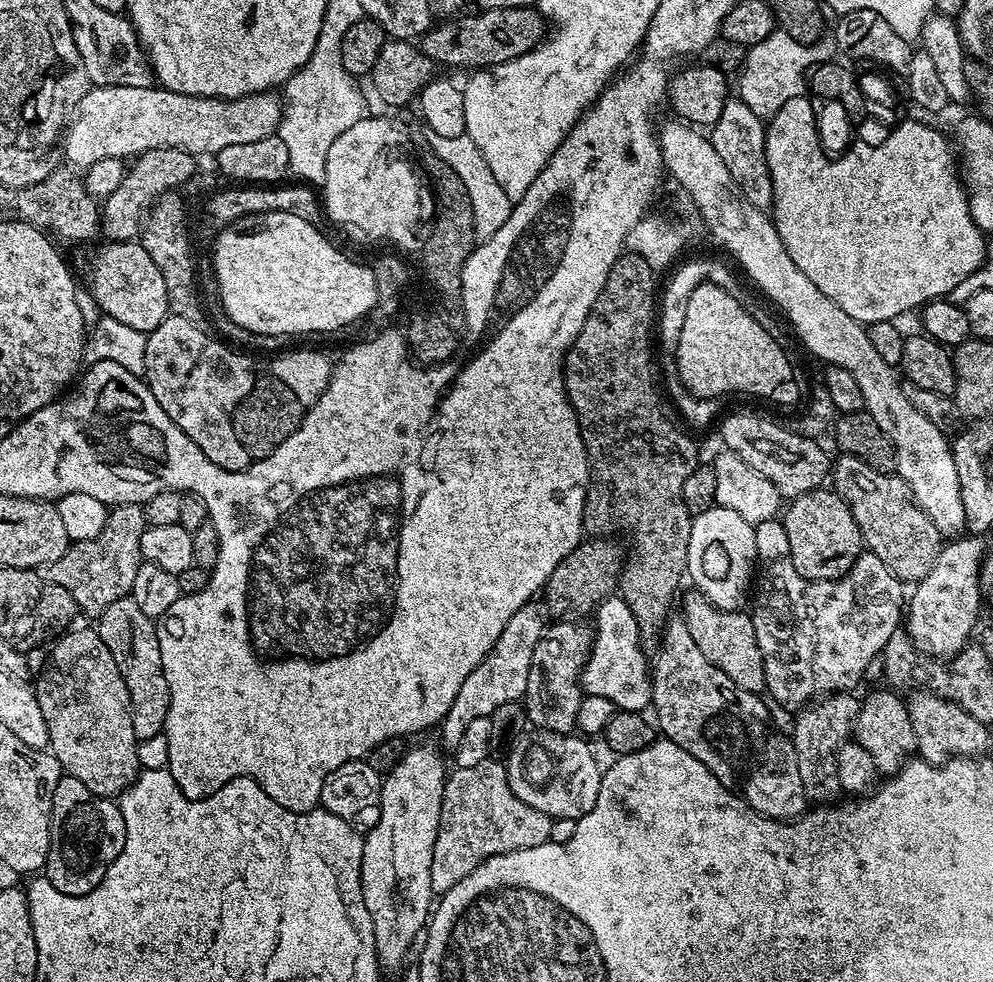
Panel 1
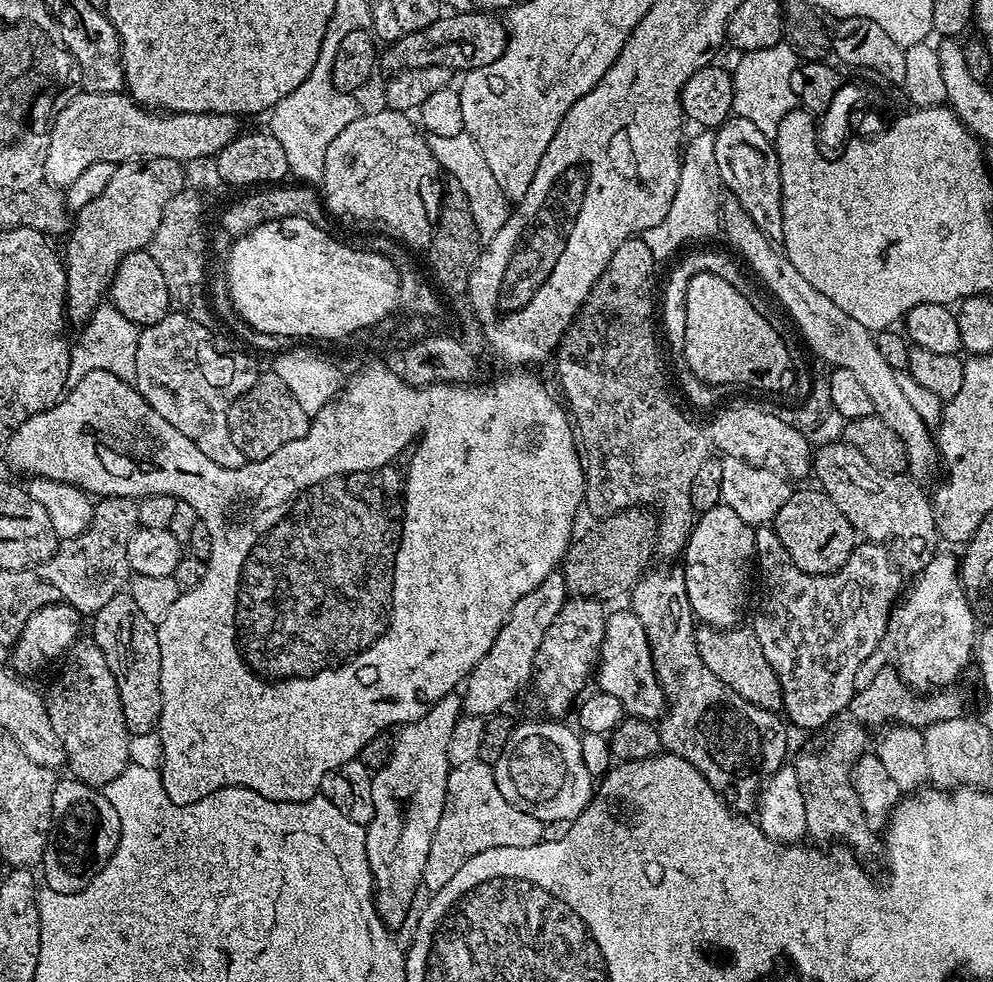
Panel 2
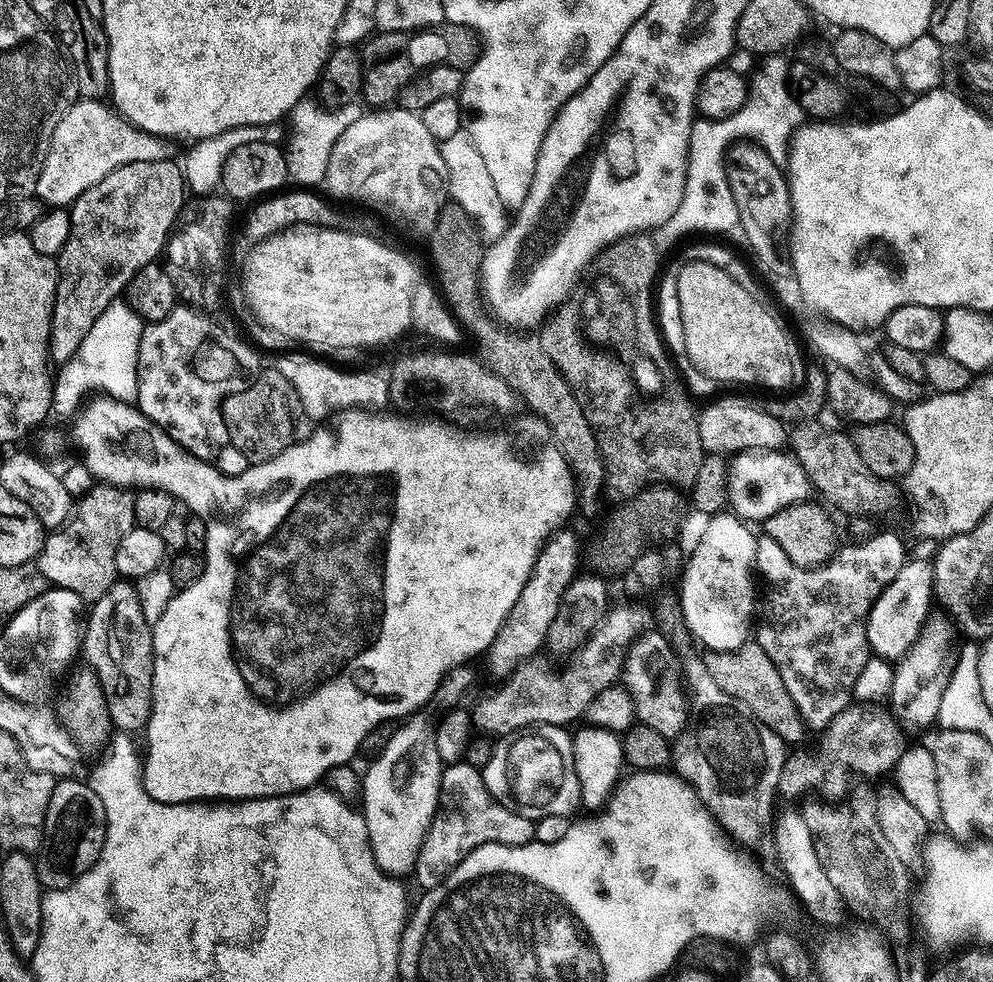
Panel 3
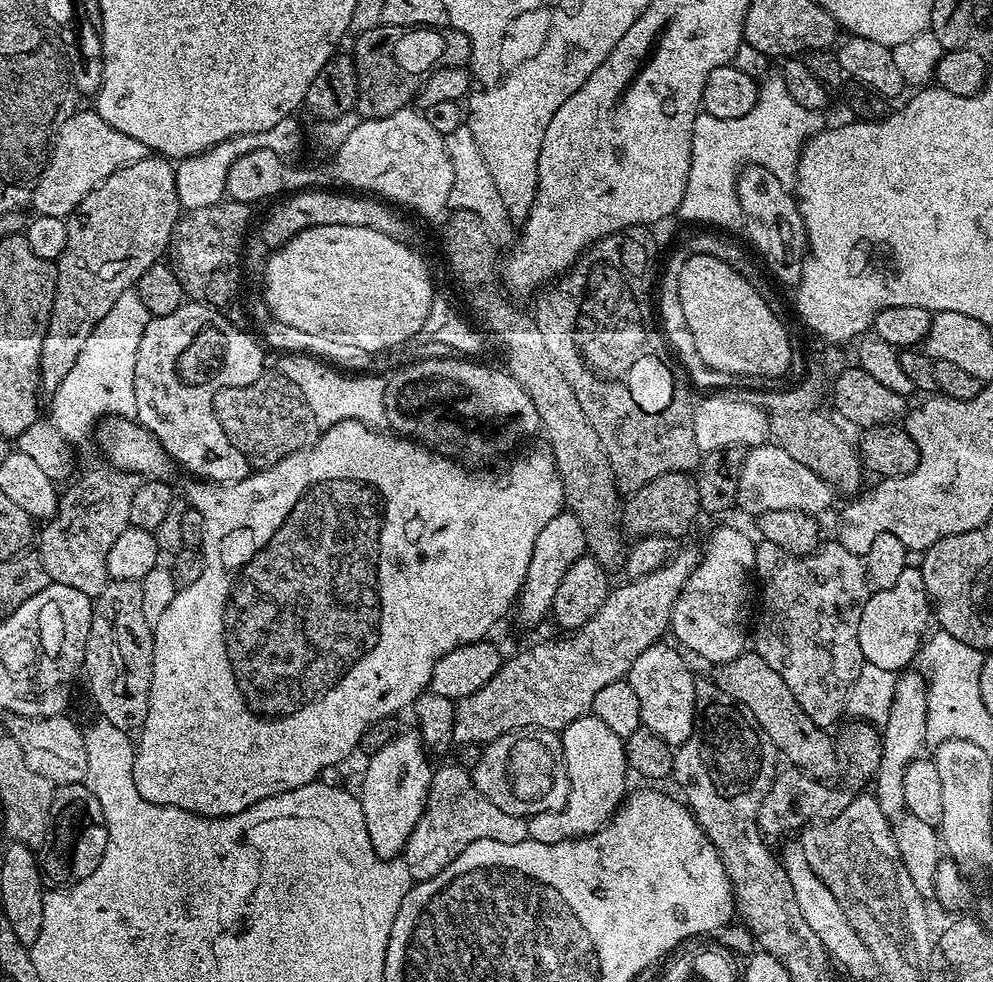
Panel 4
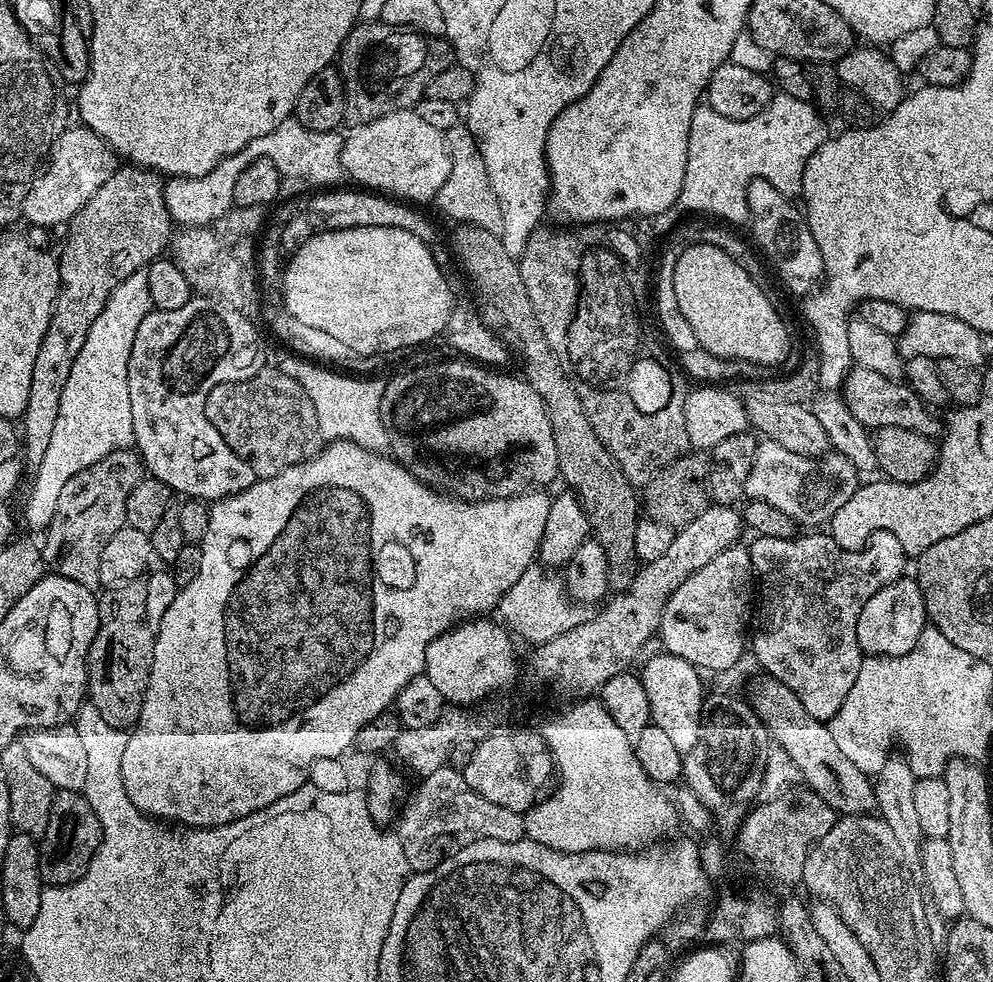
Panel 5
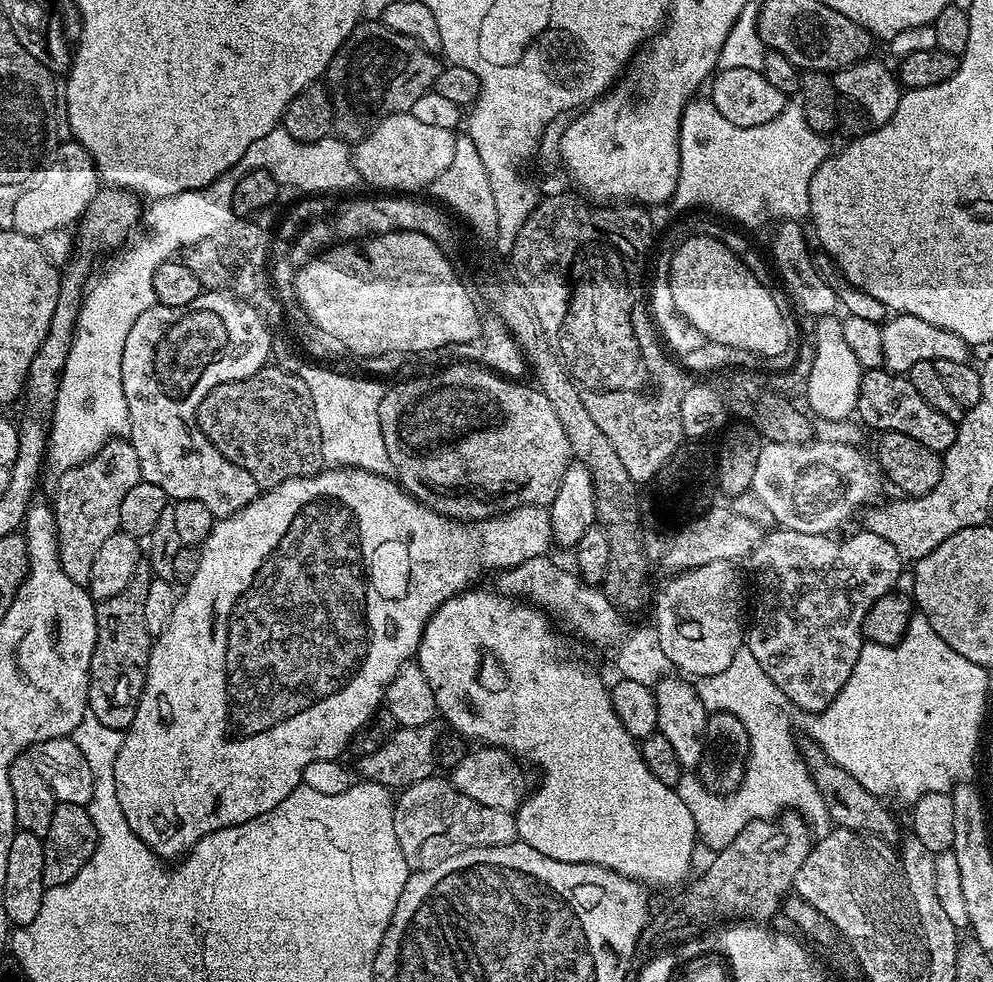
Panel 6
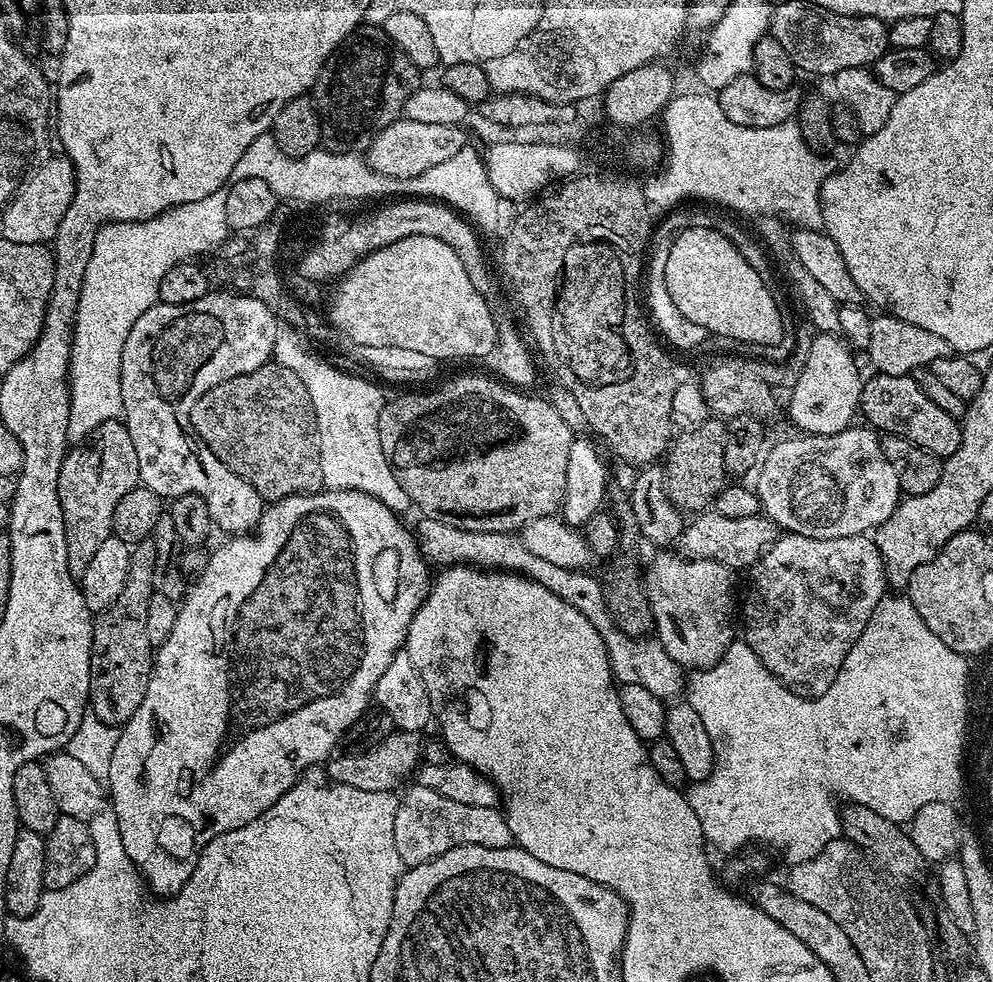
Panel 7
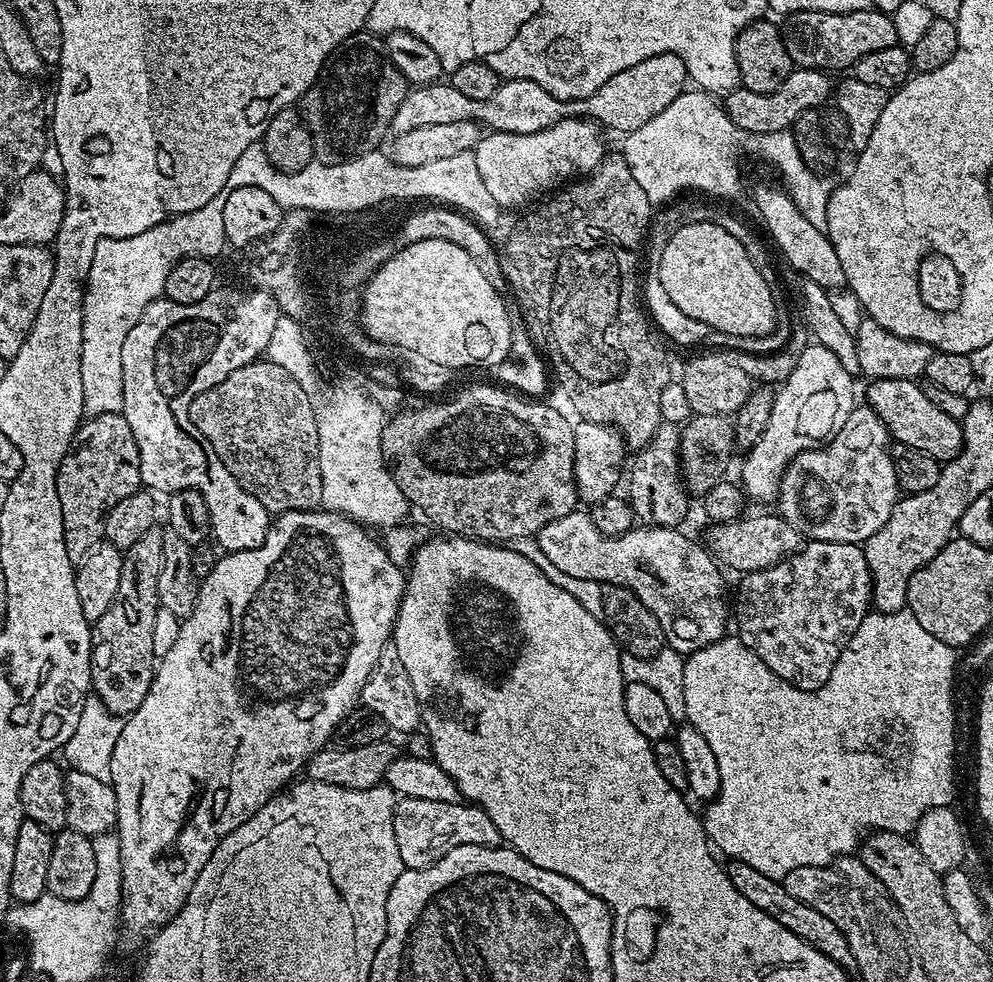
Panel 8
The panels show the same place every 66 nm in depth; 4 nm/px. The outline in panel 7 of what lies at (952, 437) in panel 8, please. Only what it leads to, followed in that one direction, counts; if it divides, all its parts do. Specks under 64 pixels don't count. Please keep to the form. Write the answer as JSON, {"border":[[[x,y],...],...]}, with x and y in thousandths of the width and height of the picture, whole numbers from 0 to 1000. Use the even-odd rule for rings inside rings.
{"border":[[[882,379],[878,384],[869,388],[866,396],[865,419],[875,433],[883,441],[895,444],[907,444],[922,452],[928,458],[940,460],[942,464],[953,466],[965,458],[969,450],[968,429],[957,426],[953,418],[941,413],[928,397],[924,397],[924,389],[920,389],[917,382],[901,383],[900,381],[888,381]]]}

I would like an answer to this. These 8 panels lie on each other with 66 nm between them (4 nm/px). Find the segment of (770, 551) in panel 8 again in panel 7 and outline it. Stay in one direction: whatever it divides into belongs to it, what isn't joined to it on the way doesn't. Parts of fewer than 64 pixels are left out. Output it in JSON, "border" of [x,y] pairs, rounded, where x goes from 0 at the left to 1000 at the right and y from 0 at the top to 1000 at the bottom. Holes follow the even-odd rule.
{"border":[[[710,519],[689,535],[689,542],[683,551],[690,567],[699,570],[718,570],[738,580],[756,579],[769,565],[769,561],[780,552],[783,545],[781,533],[768,523],[755,527],[731,527],[720,519]]]}

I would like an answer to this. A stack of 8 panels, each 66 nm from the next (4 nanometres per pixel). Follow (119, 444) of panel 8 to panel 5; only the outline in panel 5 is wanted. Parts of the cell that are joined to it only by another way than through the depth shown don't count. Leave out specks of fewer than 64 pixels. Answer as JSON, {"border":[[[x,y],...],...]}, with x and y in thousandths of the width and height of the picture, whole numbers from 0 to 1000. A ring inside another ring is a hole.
{"border":[[[124,456],[113,460],[101,470],[89,475],[82,482],[75,483],[62,499],[61,507],[58,509],[57,518],[53,531],[49,533],[47,541],[43,543],[42,562],[47,573],[54,577],[55,586],[70,589],[70,593],[79,593],[83,597],[94,601],[101,599],[99,589],[99,572],[103,572],[103,556],[115,548],[115,544],[126,537],[127,507],[135,495],[139,495],[141,489],[146,488],[147,478],[141,467],[140,460],[133,456]]]}

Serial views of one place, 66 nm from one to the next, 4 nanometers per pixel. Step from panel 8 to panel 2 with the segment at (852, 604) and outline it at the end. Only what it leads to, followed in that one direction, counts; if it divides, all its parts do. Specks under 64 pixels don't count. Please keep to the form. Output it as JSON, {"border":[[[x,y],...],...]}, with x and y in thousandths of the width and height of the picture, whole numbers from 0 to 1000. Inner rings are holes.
{"border":[[[776,536],[762,537],[760,543],[759,570],[762,575],[765,573],[765,620],[755,632],[755,638],[767,658],[767,666],[771,666],[771,674],[775,674],[785,696],[785,706],[790,712],[789,728],[795,738],[803,737],[806,741],[837,738],[847,728],[845,725],[855,720],[863,704],[862,691],[868,674],[883,667],[882,659],[894,640],[894,626],[900,623],[898,614],[906,603],[907,584],[898,573],[891,555],[866,552],[862,555],[860,572],[851,574],[845,586],[812,585],[800,576],[796,564],[792,564],[792,556],[783,552],[783,544]]]}

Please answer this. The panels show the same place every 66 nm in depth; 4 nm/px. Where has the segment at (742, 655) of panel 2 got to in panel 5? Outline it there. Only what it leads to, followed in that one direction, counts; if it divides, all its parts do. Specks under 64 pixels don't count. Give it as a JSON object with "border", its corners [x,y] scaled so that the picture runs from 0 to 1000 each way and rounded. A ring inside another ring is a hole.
{"border":[[[772,686],[766,689],[766,692],[758,695],[757,702],[751,708],[752,716],[756,717],[776,757],[782,758],[793,777],[810,789],[809,797],[826,810],[846,831],[881,828],[882,804],[875,787],[866,786],[864,780],[860,780],[860,776],[856,776],[856,772],[844,764],[837,740],[831,734],[812,727],[812,719],[804,715],[804,707],[800,707],[796,699]]]}

